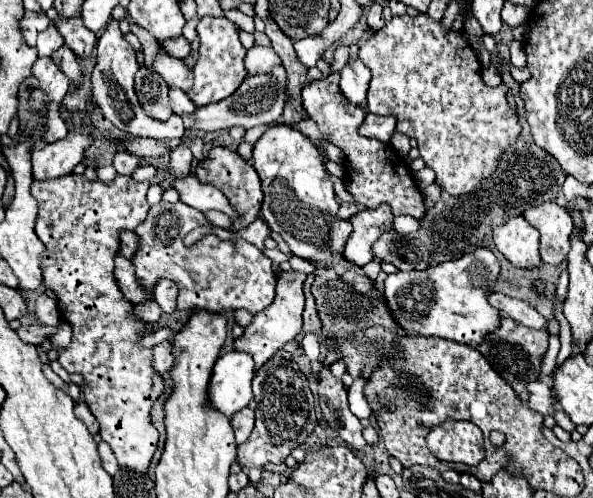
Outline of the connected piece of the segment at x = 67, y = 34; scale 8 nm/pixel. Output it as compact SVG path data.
M76 17L76 19L60 19L56 21L56 29L62 33L66 45L80 57L80 59L86 59L92 55L92 51L96 49L96 33L88 31L84 25L82 25L82 19Z

